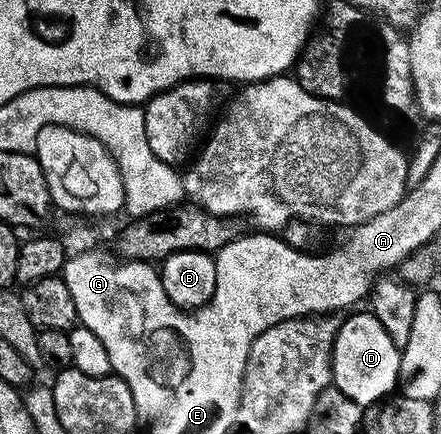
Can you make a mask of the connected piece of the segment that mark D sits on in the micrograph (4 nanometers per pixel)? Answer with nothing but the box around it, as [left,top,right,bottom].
[332,314,402,408]

